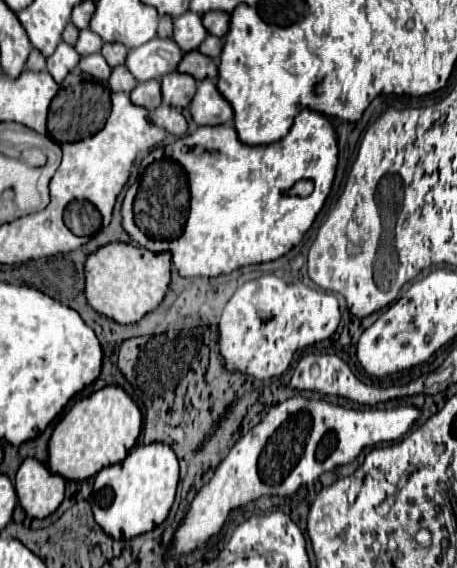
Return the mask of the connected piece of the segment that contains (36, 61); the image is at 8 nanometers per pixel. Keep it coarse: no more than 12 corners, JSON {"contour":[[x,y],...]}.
{"contour":[[38,49],[30,51],[26,69],[44,71],[46,59]]}

